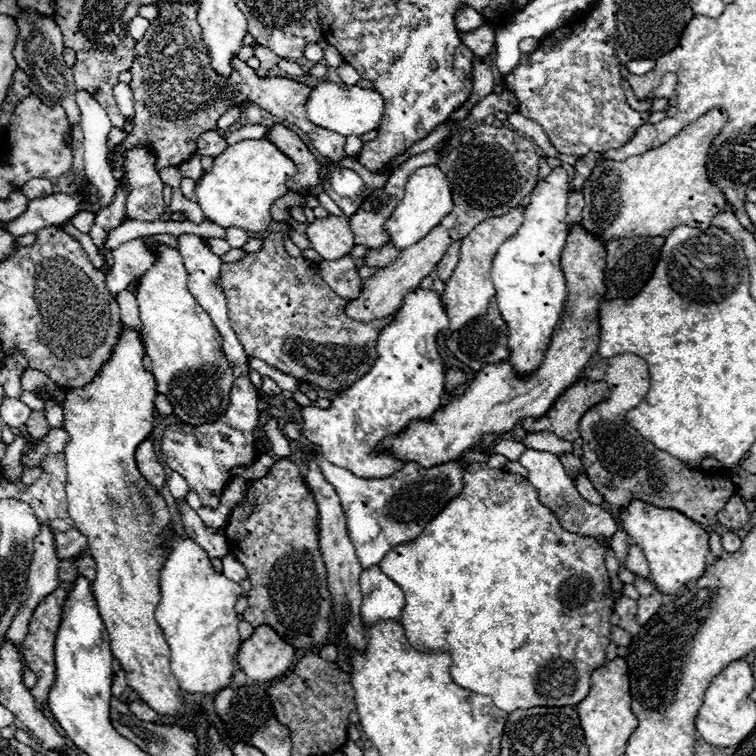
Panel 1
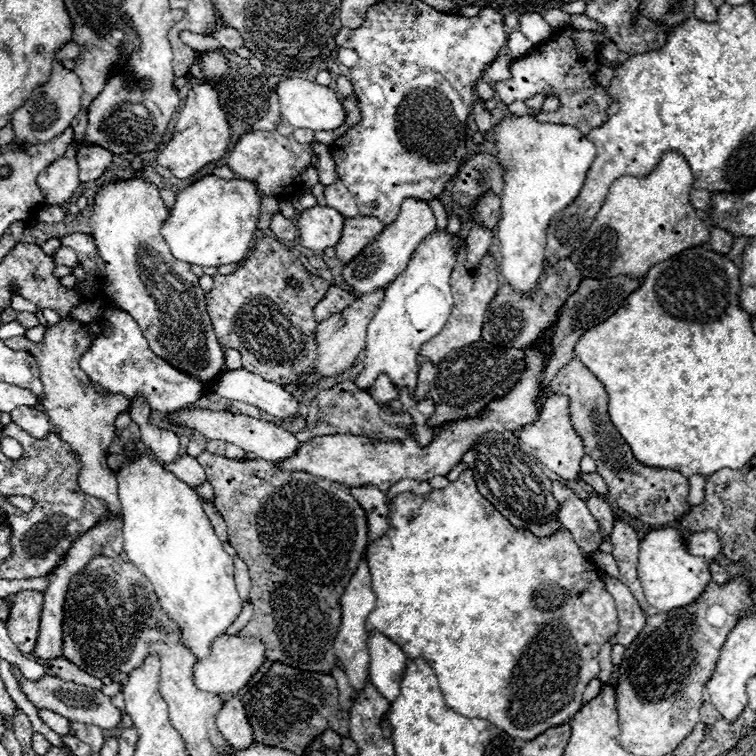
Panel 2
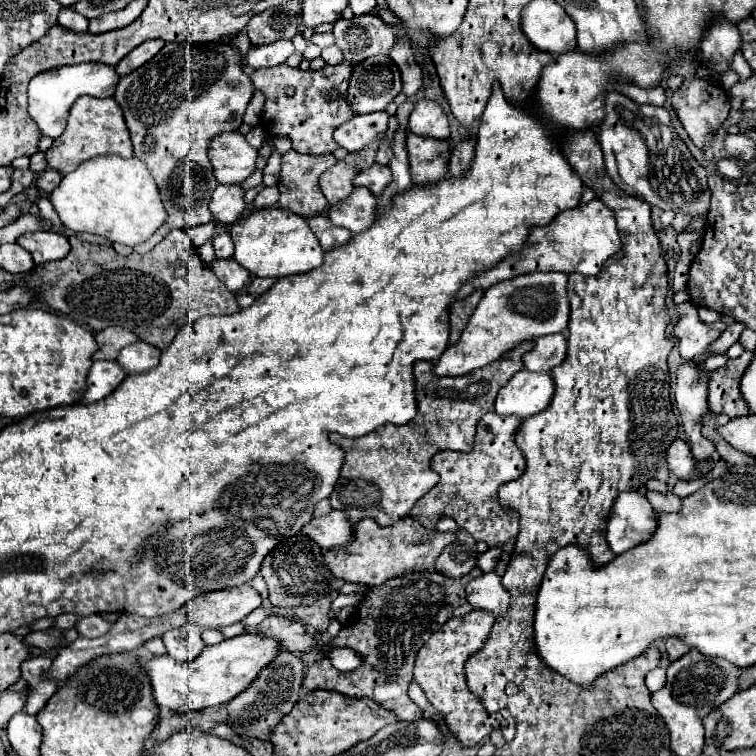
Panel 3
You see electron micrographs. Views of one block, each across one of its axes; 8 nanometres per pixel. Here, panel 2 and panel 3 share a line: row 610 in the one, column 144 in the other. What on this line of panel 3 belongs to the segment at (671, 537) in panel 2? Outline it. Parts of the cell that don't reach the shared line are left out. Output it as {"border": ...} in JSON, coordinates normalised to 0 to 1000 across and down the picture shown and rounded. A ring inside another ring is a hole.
{"border":[[[325,836],[299,844],[291,852],[272,854],[267,865],[249,878],[233,876],[225,868],[204,868],[201,873],[188,873],[188,884],[201,902],[209,934],[220,934],[230,942],[259,942],[275,934],[294,934],[323,915],[336,902],[341,889],[347,889],[347,884],[368,868],[368,860],[368,847],[347,844],[339,836]]]}

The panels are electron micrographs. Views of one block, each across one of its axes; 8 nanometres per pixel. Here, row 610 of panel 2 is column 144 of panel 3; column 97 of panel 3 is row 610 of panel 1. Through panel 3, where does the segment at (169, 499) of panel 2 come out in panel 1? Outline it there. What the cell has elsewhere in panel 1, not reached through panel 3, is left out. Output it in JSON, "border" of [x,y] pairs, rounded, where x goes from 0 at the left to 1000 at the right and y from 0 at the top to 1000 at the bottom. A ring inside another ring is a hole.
{"border":[[[233,704],[222,717],[228,733],[222,735],[217,751],[212,754],[212,799],[206,807],[206,820],[217,836],[217,844],[225,854],[225,886],[235,899],[235,907],[243,918],[286,918],[299,910],[312,886],[312,868],[320,852],[315,839],[315,812],[310,810],[310,799],[320,786],[317,772],[291,762],[283,757],[275,733],[259,722],[251,712],[238,712]]]}

